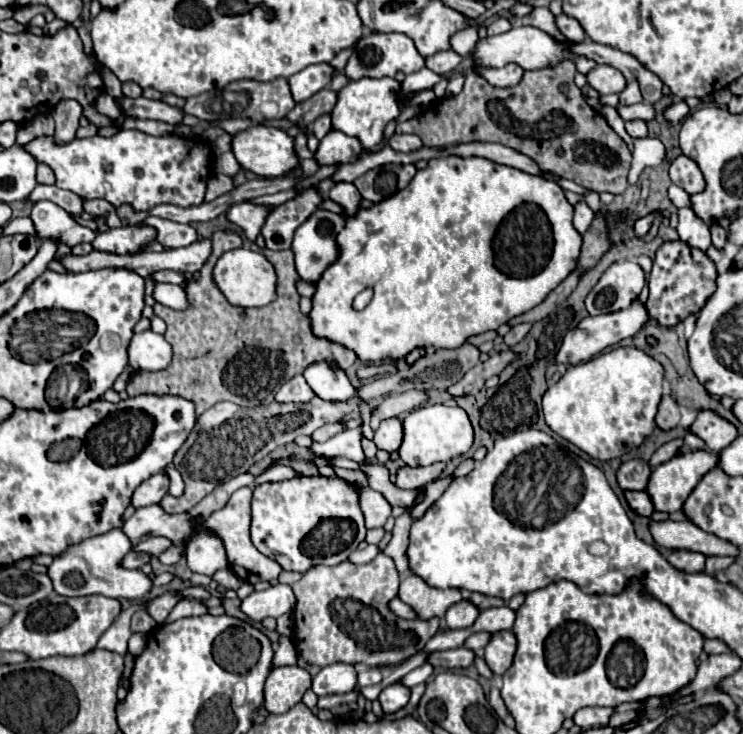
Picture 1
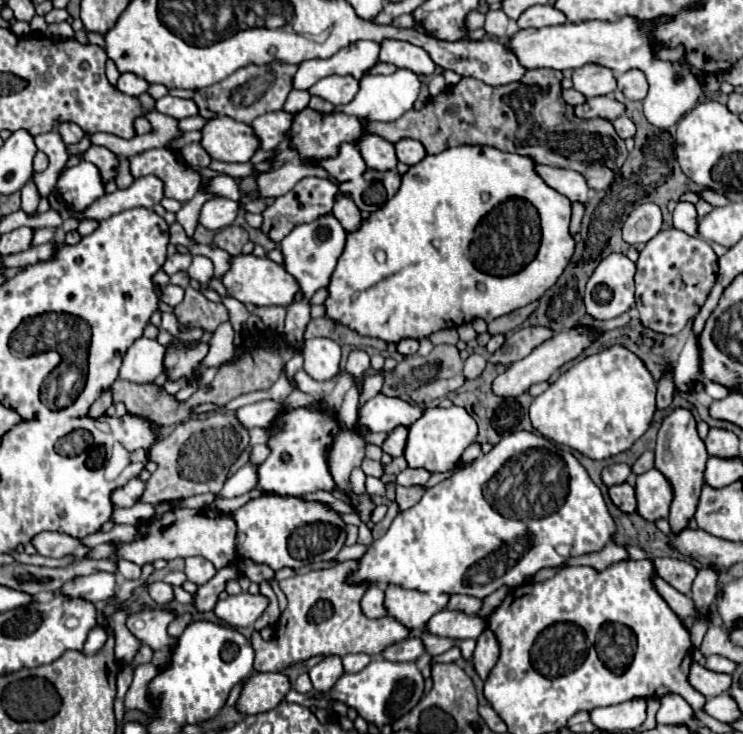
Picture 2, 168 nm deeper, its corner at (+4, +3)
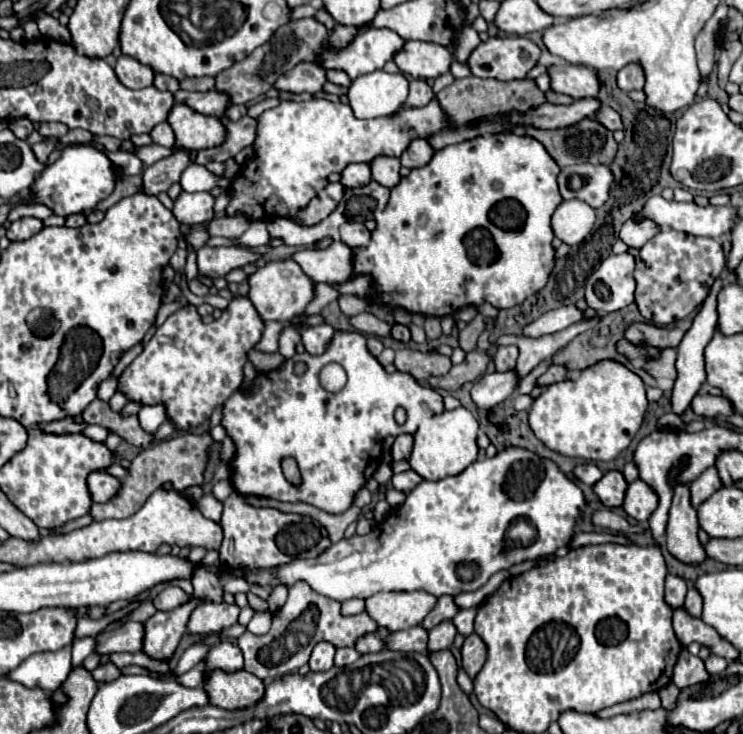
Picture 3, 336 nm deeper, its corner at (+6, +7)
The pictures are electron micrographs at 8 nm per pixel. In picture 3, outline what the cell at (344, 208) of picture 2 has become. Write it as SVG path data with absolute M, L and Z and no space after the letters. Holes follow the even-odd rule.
M348 221L348 223L344 223L344 227L340 227L340 239L342 239L342 243L346 243L352 249L364 247L370 241L370 231L360 223Z

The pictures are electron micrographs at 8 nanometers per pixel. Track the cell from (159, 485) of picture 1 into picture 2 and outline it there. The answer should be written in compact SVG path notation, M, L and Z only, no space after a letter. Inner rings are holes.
M134 477L122 489L118 489L118 491L112 493L112 503L116 507L130 507L130 505L134 505L134 503L140 501L142 489L144 489L144 481L140 477Z

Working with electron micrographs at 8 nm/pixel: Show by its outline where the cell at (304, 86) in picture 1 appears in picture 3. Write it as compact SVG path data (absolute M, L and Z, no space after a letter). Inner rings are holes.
M366 29L358 35L346 49L332 53L332 51L316 51L314 61L320 63L324 69L342 69L356 79L360 75L372 73L382 69L394 55L404 47L406 39L390 29Z

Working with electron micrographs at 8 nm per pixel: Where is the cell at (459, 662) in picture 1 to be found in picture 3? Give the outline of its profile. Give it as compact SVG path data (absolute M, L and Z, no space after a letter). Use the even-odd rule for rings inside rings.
M368 633L368 635L360 637L360 641L356 641L354 647L356 647L356 651L360 655L364 655L364 653L378 653L378 651L384 651L386 649L384 641L380 637L376 637L374 633Z

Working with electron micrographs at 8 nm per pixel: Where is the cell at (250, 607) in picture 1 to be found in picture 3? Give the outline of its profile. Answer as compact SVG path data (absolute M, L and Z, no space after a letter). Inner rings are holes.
M204 603L198 605L192 611L192 617L188 619L186 633L194 637L206 637L212 633L218 633L220 629L226 629L238 621L240 609L236 605L228 603Z

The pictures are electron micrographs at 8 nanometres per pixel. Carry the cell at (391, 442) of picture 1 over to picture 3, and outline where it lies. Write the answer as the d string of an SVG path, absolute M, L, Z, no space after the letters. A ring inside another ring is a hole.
M398 435L392 445L392 459L394 461L408 459L410 451L412 451L412 435Z

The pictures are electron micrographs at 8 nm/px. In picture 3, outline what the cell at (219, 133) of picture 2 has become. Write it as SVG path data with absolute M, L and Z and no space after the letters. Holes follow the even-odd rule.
M174 103L168 113L168 123L174 129L176 135L176 147L200 151L208 147L216 147L224 141L226 127L220 119L206 117L202 113L196 113L188 105Z

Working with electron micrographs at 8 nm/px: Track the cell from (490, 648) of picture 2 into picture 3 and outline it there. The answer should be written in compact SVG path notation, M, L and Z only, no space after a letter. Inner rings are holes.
M472 633L472 635L466 637L460 653L462 653L464 671L474 679L476 673L482 669L482 665L486 661L486 645L484 645L484 641L476 633Z

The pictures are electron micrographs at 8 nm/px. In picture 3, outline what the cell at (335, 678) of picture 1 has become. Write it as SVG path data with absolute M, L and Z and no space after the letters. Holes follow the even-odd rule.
M320 641L314 649L312 649L312 655L310 655L310 669L312 671L328 671L332 669L334 665L334 653L336 653L336 647L328 641Z

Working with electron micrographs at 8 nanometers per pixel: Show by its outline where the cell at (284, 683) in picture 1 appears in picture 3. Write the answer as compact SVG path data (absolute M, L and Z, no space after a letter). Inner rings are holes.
M214 669L206 673L202 687L208 693L210 703L222 709L250 707L264 697L264 683L244 669L234 673Z

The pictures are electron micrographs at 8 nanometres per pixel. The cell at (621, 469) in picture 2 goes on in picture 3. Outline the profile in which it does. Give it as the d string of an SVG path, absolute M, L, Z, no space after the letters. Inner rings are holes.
M584 463L584 465L576 465L572 469L572 475L586 485L594 485L602 477L602 471L594 463Z

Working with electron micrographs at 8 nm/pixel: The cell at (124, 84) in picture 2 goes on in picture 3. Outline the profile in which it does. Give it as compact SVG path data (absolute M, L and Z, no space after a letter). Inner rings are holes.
M120 55L114 61L114 71L118 79L130 89L144 89L154 81L154 71L148 69L148 65L140 65L136 59L128 55Z

